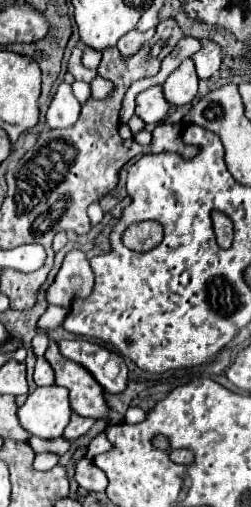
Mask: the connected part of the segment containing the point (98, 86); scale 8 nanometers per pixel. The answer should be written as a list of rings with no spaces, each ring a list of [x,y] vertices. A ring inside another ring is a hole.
[[[97,75],[95,79],[91,82],[91,96],[93,99],[105,99],[111,91],[113,91],[113,85],[111,85],[111,81],[107,81],[107,79],[101,79]]]

